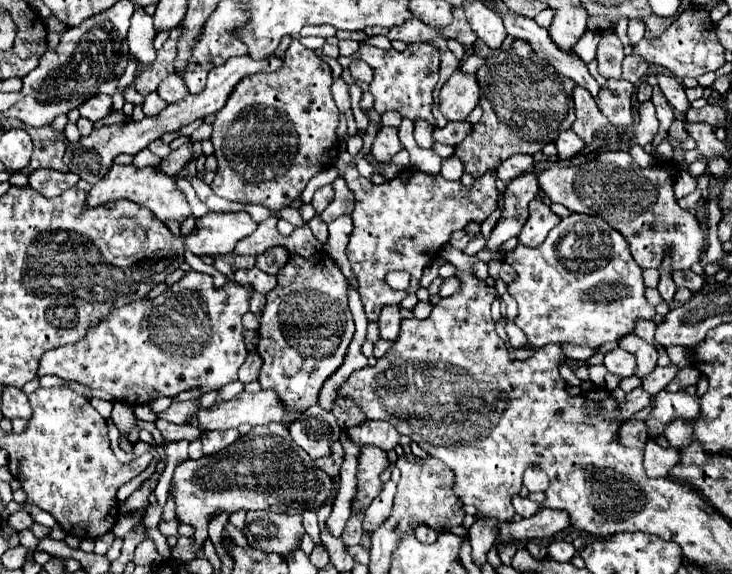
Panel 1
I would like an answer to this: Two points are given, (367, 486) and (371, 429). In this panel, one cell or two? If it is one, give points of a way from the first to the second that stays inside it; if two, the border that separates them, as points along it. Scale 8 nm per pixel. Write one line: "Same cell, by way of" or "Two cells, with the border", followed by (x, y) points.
Two cells, with the border (361, 449), (365, 445), (372, 445), (381, 448), (382, 450), (385, 450), (387, 452)

